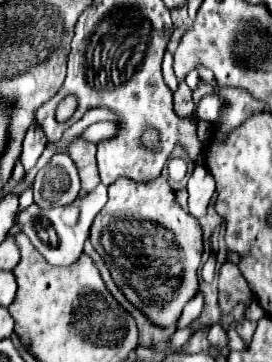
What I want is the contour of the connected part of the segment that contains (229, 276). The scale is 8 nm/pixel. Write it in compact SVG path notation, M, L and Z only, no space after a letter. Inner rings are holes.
M222 264L218 274L218 294L224 314L228 314L238 302L252 302L250 286L242 278L236 264Z

